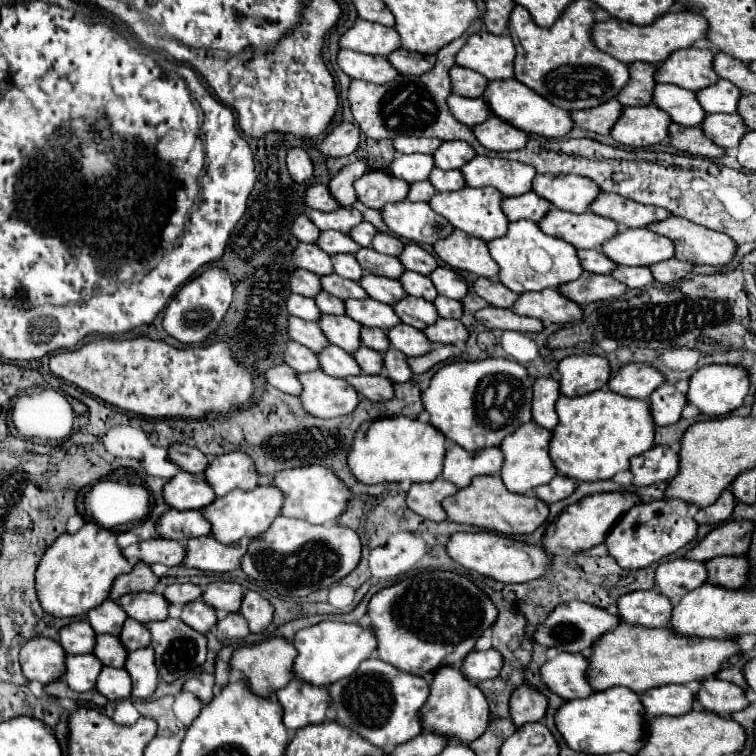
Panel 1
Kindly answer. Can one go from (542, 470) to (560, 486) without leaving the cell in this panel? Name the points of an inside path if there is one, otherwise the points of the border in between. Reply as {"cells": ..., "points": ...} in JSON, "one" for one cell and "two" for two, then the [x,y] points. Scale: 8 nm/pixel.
{"cells":"two","points":[[532,493],[536,487],[548,484],[558,474]]}

